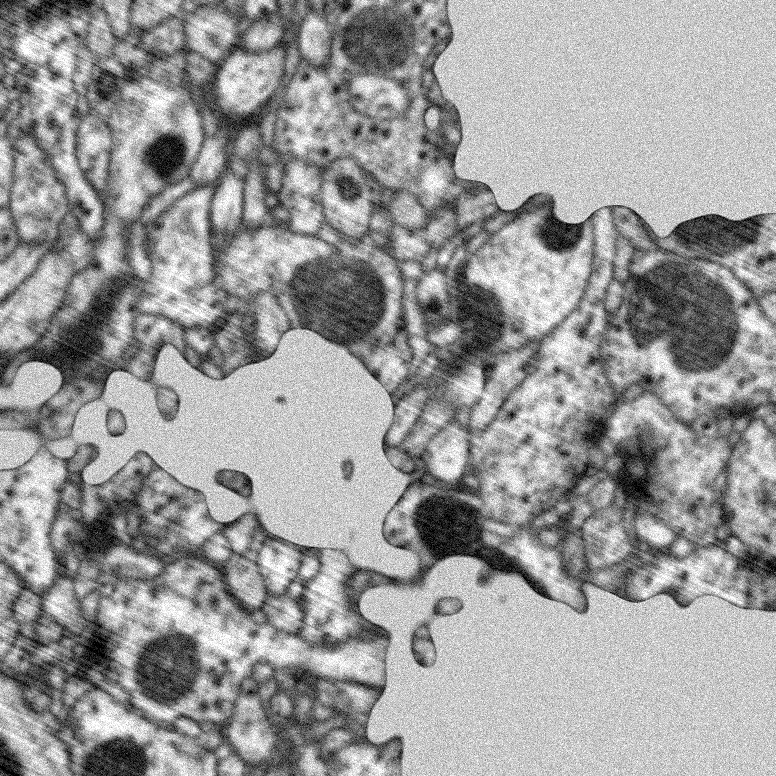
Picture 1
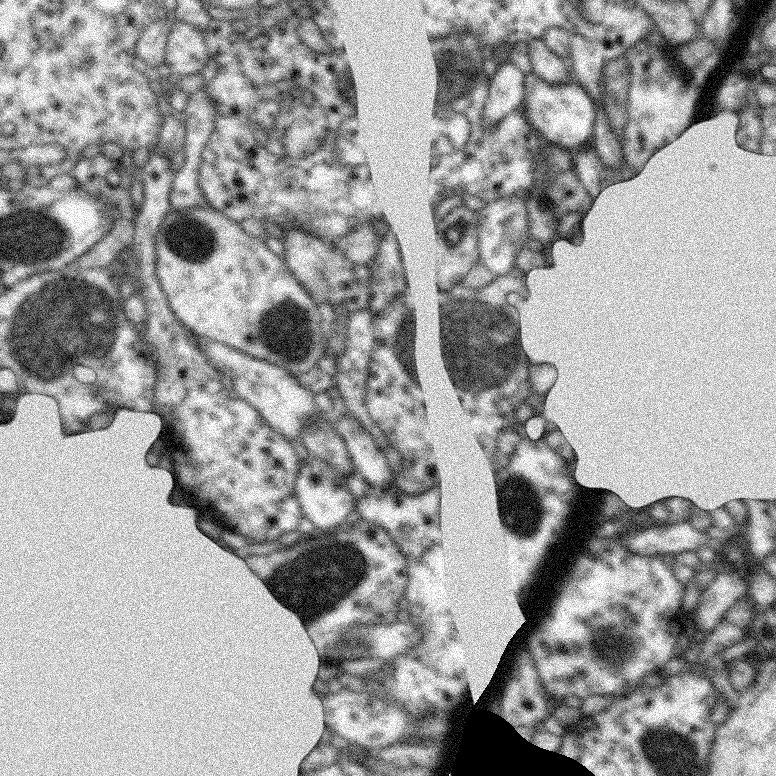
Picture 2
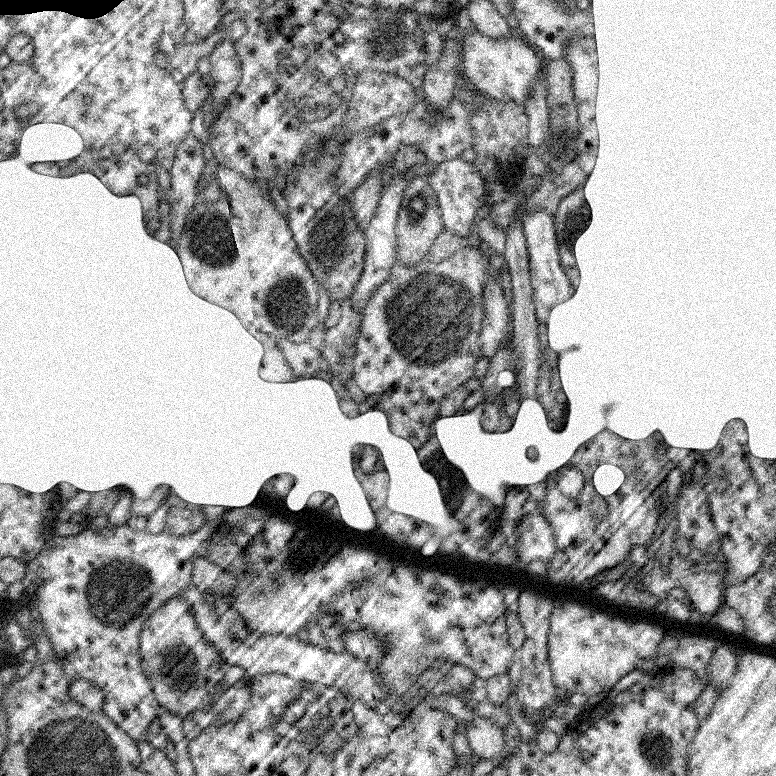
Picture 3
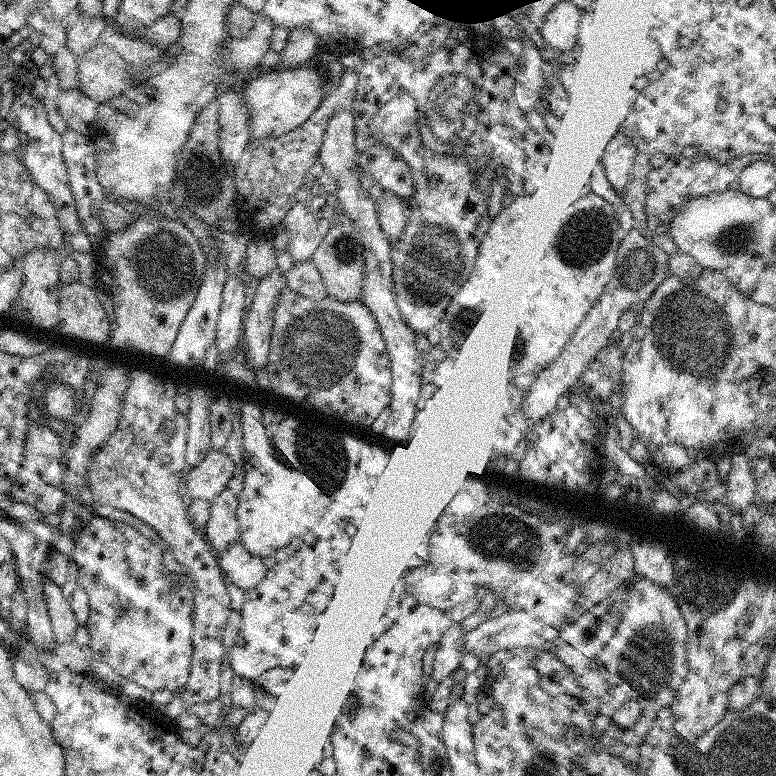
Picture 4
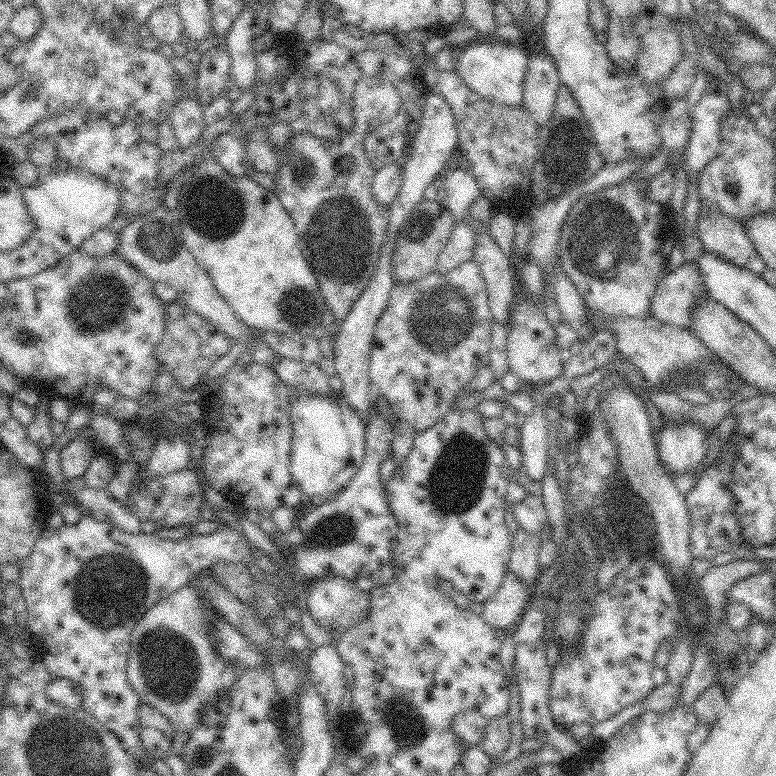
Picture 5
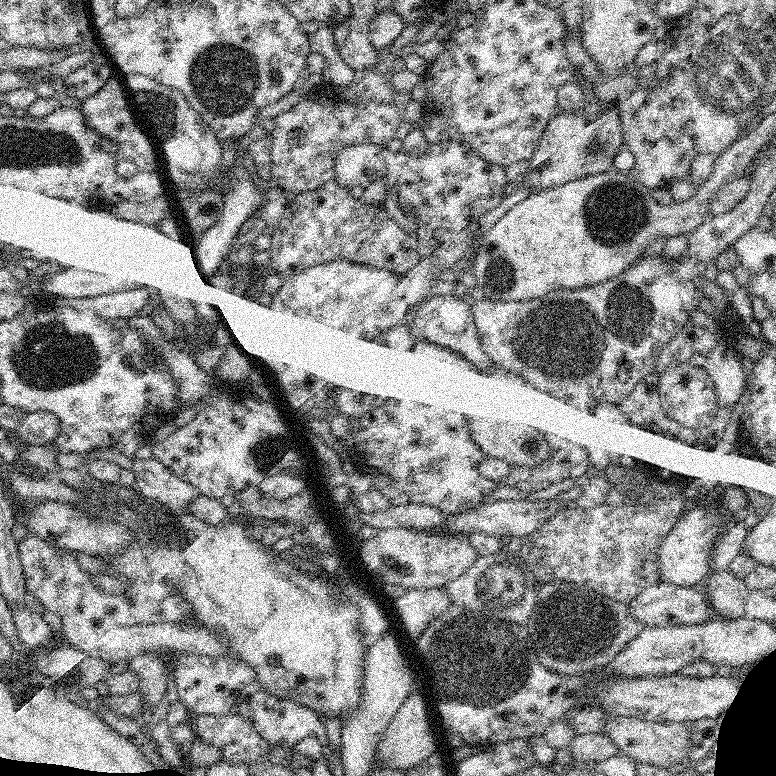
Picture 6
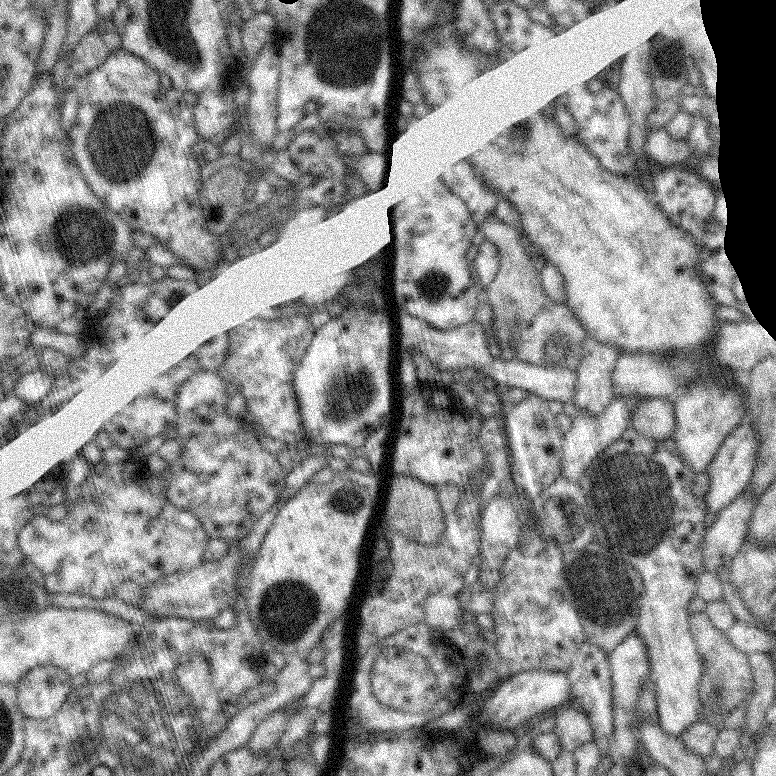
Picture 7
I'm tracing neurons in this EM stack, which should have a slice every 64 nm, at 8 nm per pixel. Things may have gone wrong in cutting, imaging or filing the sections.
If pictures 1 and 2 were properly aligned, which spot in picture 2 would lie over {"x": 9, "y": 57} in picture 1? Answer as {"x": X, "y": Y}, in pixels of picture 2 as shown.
{"x": 759, "y": 41}

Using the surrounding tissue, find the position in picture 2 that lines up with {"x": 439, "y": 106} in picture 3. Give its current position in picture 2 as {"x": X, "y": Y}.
{"x": 489, "y": 142}

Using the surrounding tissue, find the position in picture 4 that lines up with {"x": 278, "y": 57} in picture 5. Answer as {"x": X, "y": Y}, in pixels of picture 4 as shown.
{"x": 487, "y": 66}

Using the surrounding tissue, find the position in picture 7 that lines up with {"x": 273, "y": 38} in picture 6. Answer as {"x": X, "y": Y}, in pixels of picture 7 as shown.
{"x": 40, "y": 286}

